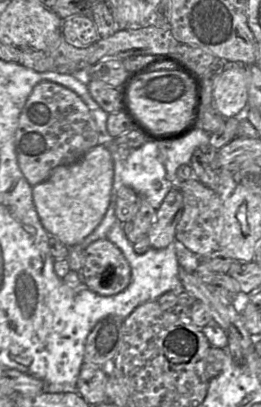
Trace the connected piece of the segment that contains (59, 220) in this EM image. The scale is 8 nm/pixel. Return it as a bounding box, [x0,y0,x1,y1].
[32,145,114,247]

